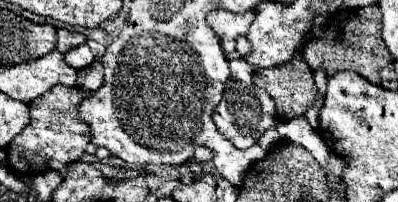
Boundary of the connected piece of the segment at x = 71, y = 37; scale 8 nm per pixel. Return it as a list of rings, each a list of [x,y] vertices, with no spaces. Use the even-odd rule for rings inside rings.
[[[58,28],[58,46],[62,50],[62,54],[66,50],[70,50],[72,46],[80,46],[86,42],[86,36],[82,32],[72,32],[72,30],[66,30],[66,28]]]

